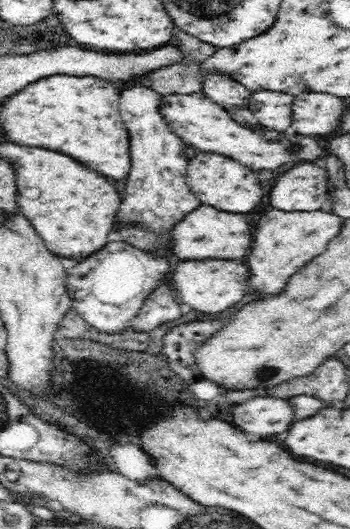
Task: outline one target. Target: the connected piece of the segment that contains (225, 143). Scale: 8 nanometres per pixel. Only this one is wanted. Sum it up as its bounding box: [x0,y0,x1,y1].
[158,92,324,168]

